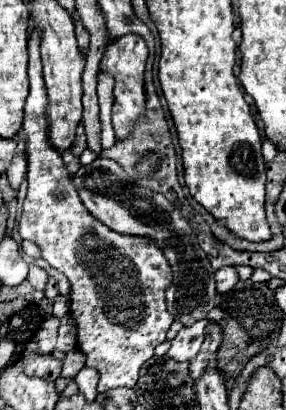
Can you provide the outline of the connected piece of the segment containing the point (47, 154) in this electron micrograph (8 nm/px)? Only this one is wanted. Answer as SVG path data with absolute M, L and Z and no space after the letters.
M33 30L29 36L29 82L31 92L25 104L25 124L27 132L27 198L23 202L23 214L19 220L19 234L23 240L33 240L41 248L43 260L47 260L53 268L63 272L71 284L71 316L77 322L77 348L87 356L87 366L97 368L101 374L99 392L107 392L111 388L133 388L139 378L139 368L153 356L157 344L165 340L165 334L173 322L173 316L165 306L165 290L171 284L171 268L163 256L163 252L139 238L139 236L123 236L101 224L91 212L87 212L77 196L77 188L73 188L71 176L59 156L57 150L51 148L47 140L47 90L43 84L41 56L39 56L39 40L41 32Z

